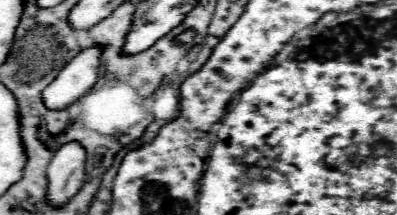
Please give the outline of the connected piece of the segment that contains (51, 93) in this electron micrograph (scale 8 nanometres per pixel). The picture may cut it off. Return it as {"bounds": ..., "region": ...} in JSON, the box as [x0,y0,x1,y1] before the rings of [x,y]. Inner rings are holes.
{"bounds":[42,48,100,110],"region":[[[84,48],[74,56],[64,70],[42,90],[42,102],[48,110],[64,110],[76,100],[80,100],[98,80],[100,48]]]}

